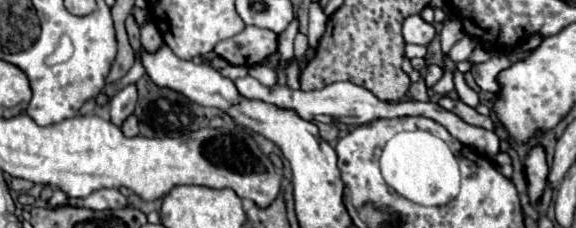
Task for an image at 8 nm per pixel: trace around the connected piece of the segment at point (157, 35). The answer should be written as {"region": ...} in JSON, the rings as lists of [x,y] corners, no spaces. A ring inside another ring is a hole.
{"region":[[[149,22],[147,26],[141,28],[141,46],[147,50],[147,52],[157,52],[163,44],[163,38],[161,38],[161,32],[157,30],[157,26],[153,22]]]}

